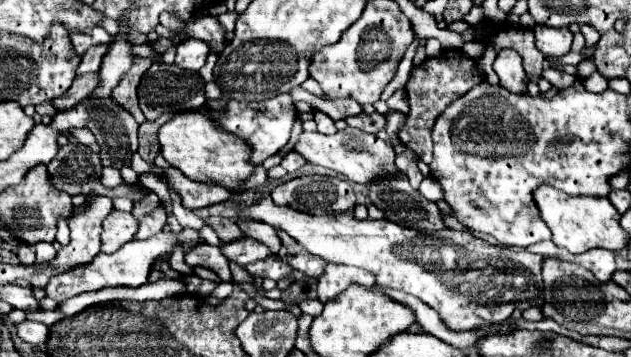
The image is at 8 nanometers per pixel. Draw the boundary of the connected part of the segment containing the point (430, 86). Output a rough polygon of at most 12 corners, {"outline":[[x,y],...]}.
{"outline":[[461,51],[413,67],[399,141],[423,163],[431,129],[481,71]]}

